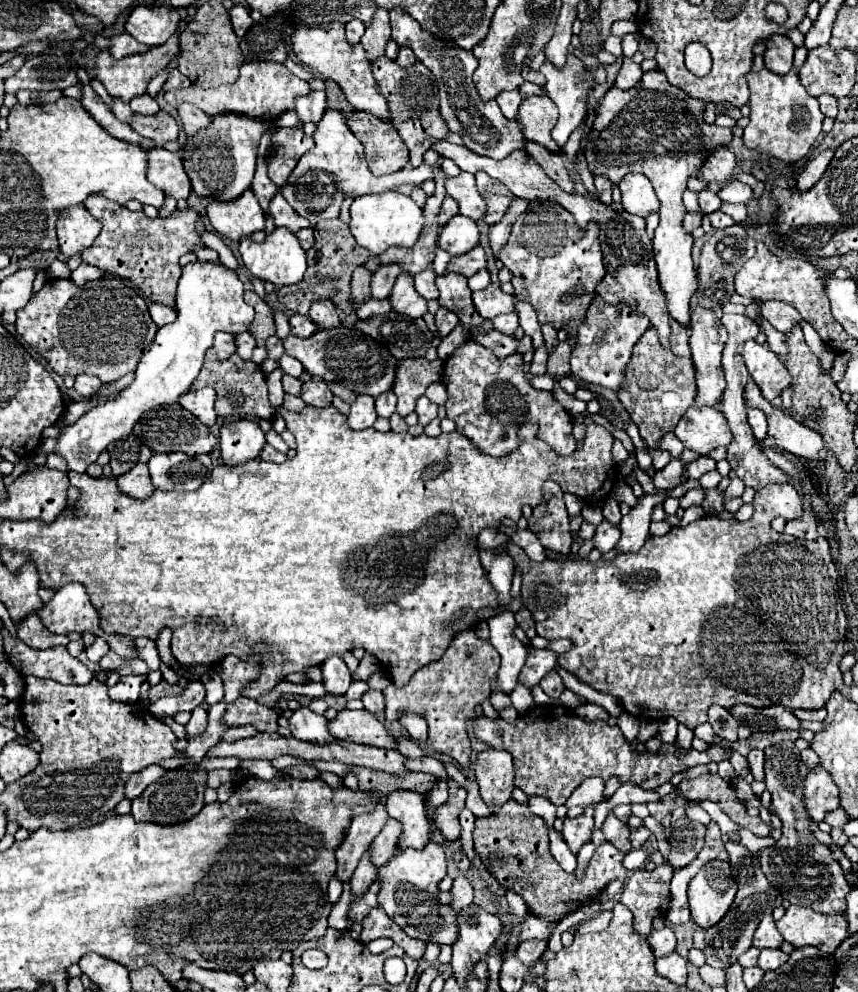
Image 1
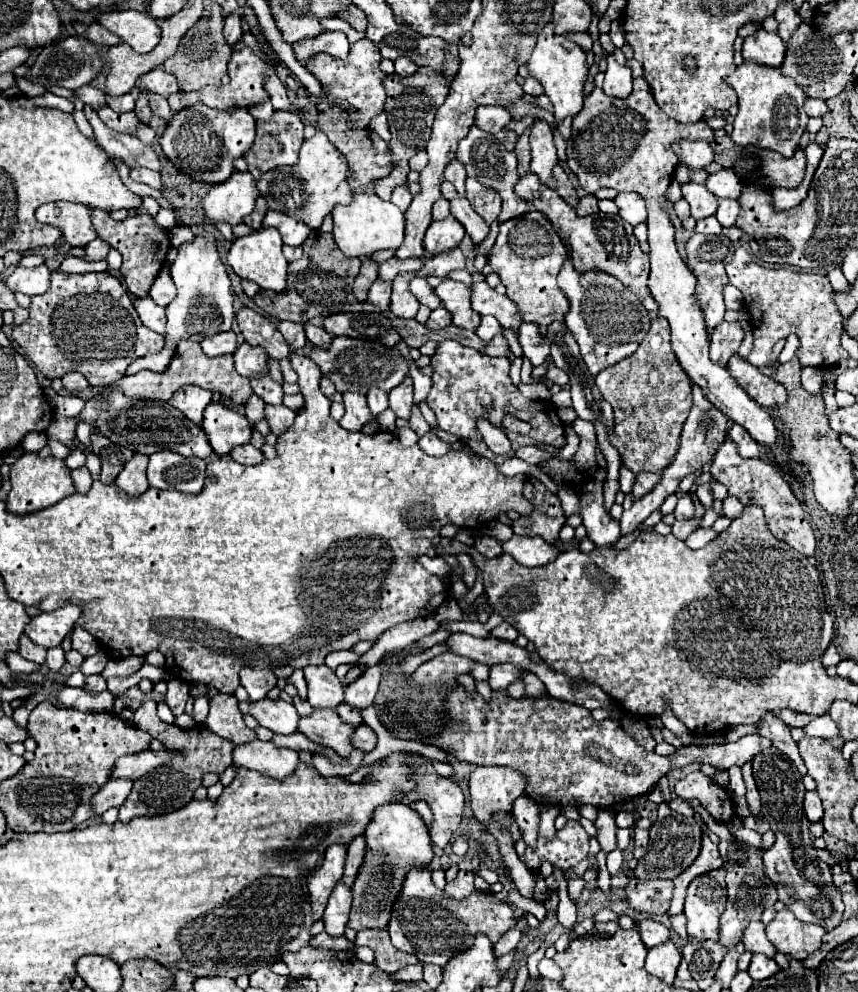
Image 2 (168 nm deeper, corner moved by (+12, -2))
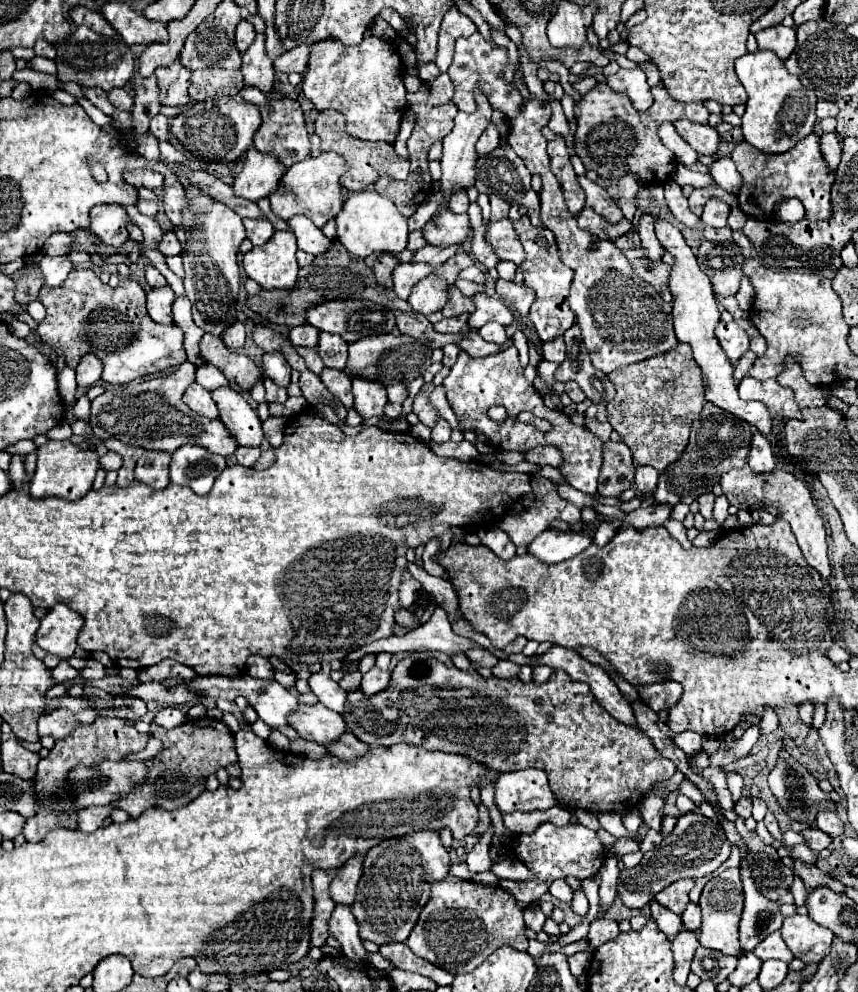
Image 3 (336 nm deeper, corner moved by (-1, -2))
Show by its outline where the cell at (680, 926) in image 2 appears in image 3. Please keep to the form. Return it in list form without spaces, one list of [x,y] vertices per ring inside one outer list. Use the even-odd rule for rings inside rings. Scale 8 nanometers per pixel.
[[[689,902],[687,909],[681,915],[685,929],[689,931],[699,931],[701,927],[701,909],[698,903]]]

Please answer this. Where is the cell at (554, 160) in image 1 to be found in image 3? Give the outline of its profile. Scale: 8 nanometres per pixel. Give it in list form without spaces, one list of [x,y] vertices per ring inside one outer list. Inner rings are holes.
[[[579,177],[579,185],[585,189],[587,193],[587,205],[601,217],[609,219],[611,225],[617,225],[623,219],[623,213],[619,209],[619,205],[611,199],[611,195],[595,181],[589,181],[587,177]]]

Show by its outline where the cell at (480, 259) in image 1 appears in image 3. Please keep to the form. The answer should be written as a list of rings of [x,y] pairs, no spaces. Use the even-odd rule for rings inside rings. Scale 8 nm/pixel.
[[[461,249],[455,257],[451,257],[447,263],[439,265],[429,277],[415,283],[409,295],[409,303],[417,313],[429,315],[440,311],[447,302],[447,289],[455,283],[461,269],[473,265],[471,257]]]

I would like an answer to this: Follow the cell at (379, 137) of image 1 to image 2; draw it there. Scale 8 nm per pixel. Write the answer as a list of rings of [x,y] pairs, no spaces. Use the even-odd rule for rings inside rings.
[[[330,107],[326,111],[322,111],[318,115],[318,129],[324,131],[328,135],[328,139],[334,143],[334,147],[346,157],[348,167],[350,167],[350,185],[352,189],[362,189],[382,177],[386,177],[392,171],[390,165],[390,153],[386,143],[382,141],[382,137],[376,131],[366,131],[366,129],[354,129],[348,125],[350,121],[346,121],[346,113],[338,107]]]

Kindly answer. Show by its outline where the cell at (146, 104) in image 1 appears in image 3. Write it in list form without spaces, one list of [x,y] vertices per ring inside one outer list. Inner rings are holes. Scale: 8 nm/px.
[[[111,89],[111,91],[107,91],[107,97],[109,97],[111,105],[115,105],[115,109],[129,111],[133,107],[133,97],[125,89]]]

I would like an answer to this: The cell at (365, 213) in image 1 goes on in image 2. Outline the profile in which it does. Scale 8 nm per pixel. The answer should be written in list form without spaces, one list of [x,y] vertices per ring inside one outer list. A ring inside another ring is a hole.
[[[358,193],[350,205],[336,205],[332,219],[336,245],[348,257],[368,257],[380,249],[398,249],[404,239],[404,213],[392,201],[382,201],[376,193]]]

